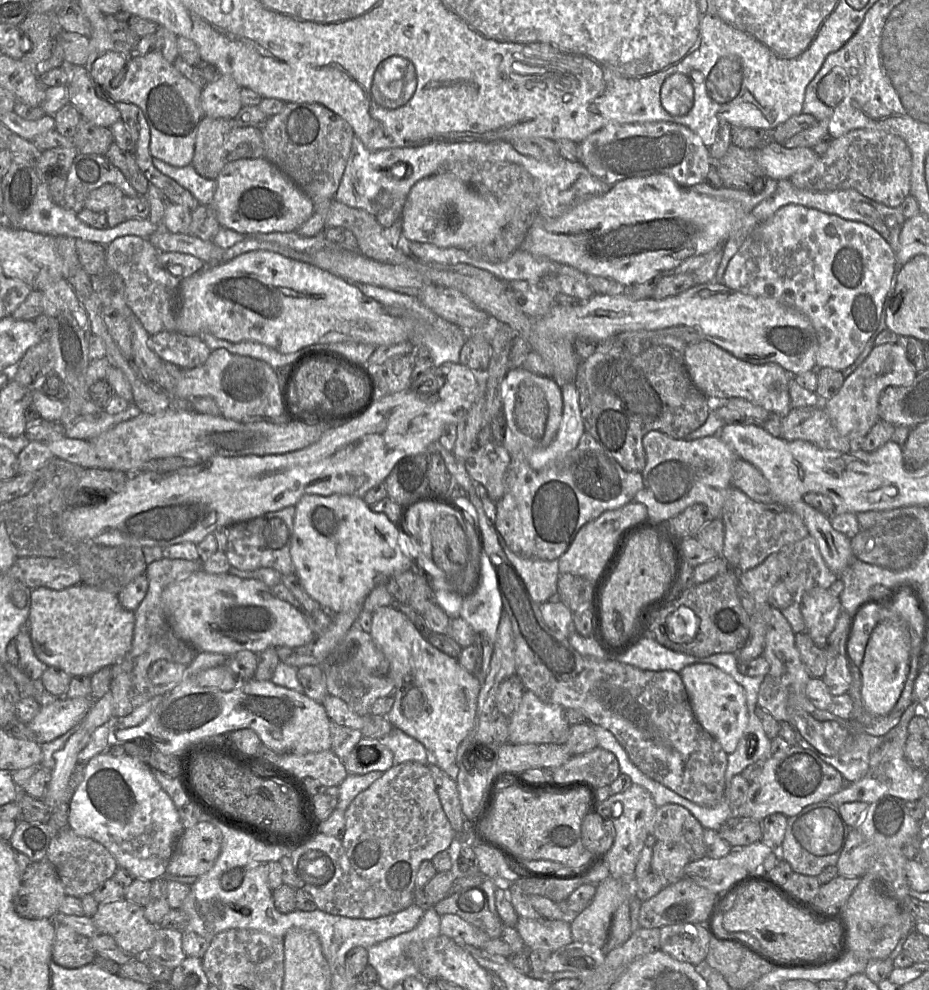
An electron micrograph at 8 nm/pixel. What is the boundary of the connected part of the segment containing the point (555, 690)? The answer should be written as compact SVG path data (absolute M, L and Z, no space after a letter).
M477 510L477 514L484 539L484 551L496 572L502 608L512 624L516 674L524 690L531 691L545 703L578 710L590 724L600 725L612 732L641 772L683 798L703 807L712 807L719 803L725 796L728 754L697 722L680 675L672 670L641 670L617 659L596 659L578 653L569 644L568 638L555 633L545 624L540 613L540 604L531 599L523 581L508 561L499 544L497 530L488 521L483 510Z

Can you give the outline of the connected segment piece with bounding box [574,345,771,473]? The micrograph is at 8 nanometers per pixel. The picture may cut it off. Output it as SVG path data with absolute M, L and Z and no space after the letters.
M653 345L638 353L626 353L622 346L599 346L595 352L579 362L574 380L579 395L579 405L585 432L589 433L625 471L642 472L646 465L643 438L651 431L659 431L675 439L685 439L702 426L708 418L712 403L730 407L743 415L743 418L763 420L770 412L746 399L731 398L726 401L712 401L692 382L682 355L675 350Z

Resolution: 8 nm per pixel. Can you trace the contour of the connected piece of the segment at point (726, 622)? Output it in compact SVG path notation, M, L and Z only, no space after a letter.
M731 568L704 583L689 585L667 607L651 614L648 636L668 649L695 657L736 653L750 631L750 616L738 597L738 585L738 573Z

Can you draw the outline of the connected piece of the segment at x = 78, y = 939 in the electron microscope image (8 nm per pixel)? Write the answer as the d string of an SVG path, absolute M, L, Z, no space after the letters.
M56 924L52 959L61 967L74 969L92 963L96 953L90 938L64 924Z

